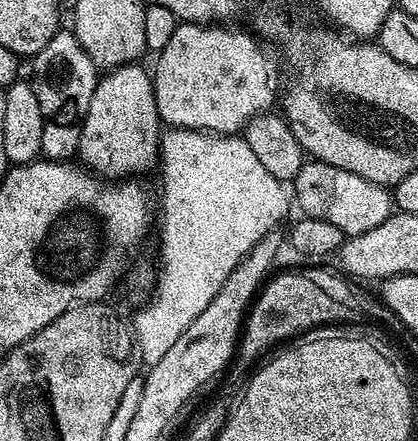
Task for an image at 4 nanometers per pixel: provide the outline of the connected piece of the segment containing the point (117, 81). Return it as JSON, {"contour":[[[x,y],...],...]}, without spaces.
{"contour":[[[141,64],[117,66],[102,73],[80,128],[79,158],[94,175],[125,180],[133,176],[129,174],[141,174],[152,166],[154,169],[159,162],[163,123],[155,104],[152,73]]]}

